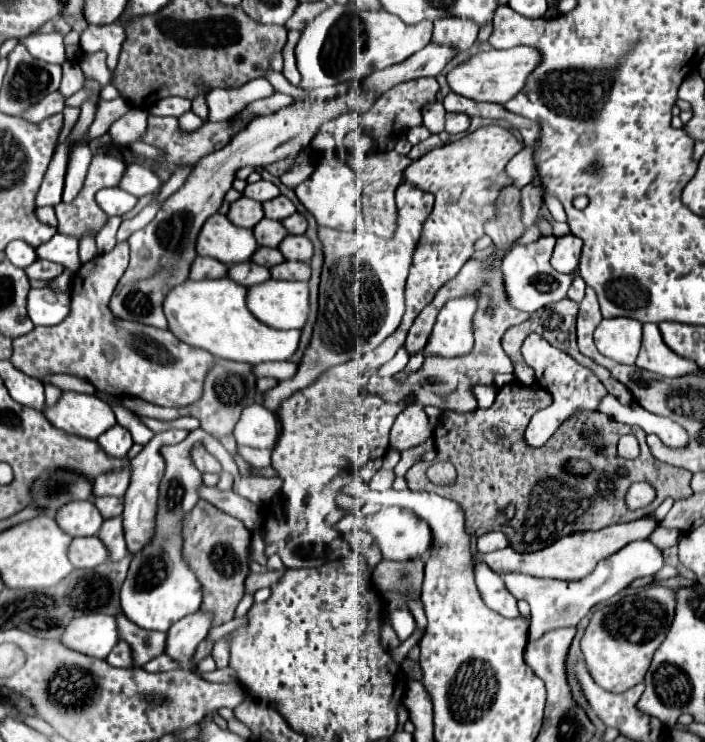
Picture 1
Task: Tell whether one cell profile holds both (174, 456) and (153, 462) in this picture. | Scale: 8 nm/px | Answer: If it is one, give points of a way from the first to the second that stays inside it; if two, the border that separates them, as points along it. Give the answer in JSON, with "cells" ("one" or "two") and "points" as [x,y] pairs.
{"cells":"two","points":[[148,542],[152,540],[152,536],[156,534],[158,488],[161,479],[163,478],[166,467],[165,458],[162,454],[162,448],[181,443]]}

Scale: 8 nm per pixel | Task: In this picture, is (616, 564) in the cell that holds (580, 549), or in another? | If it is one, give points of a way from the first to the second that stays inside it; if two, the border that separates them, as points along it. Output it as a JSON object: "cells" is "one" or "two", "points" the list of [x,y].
{"cells":"two","points":[[589,574],[593,572],[599,561],[610,557],[613,553],[618,553],[619,549],[625,547]]}

